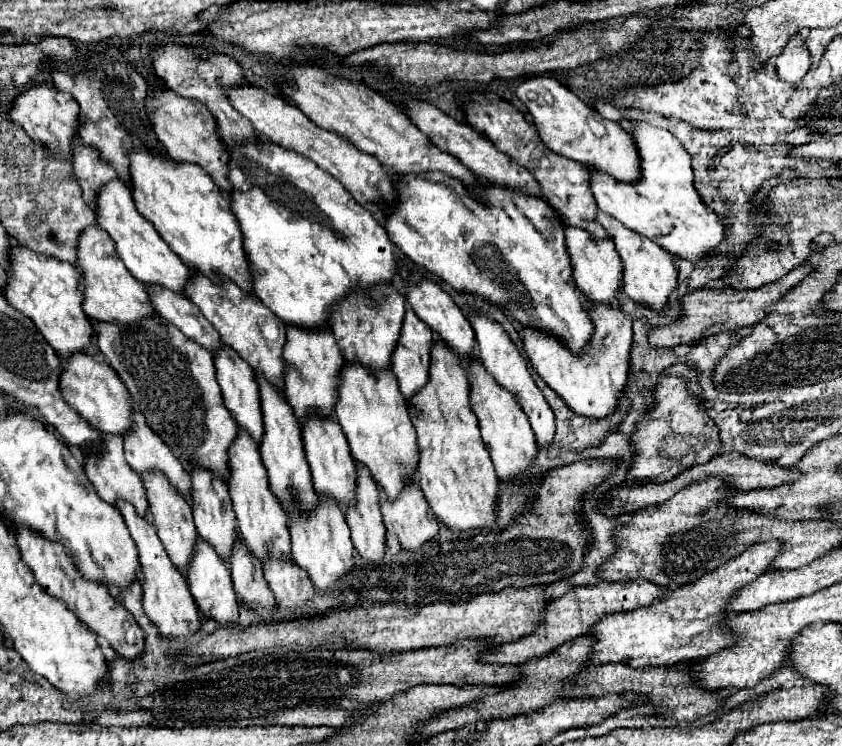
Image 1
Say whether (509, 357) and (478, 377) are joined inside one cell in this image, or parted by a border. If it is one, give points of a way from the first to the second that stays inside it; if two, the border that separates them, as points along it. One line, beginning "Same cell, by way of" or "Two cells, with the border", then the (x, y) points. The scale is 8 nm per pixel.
Two cells, with the border (477, 355), (485, 369), (495, 378), (495, 381), (515, 396), (521, 409), (529, 418), (529, 423), (533, 428), (535, 436)

